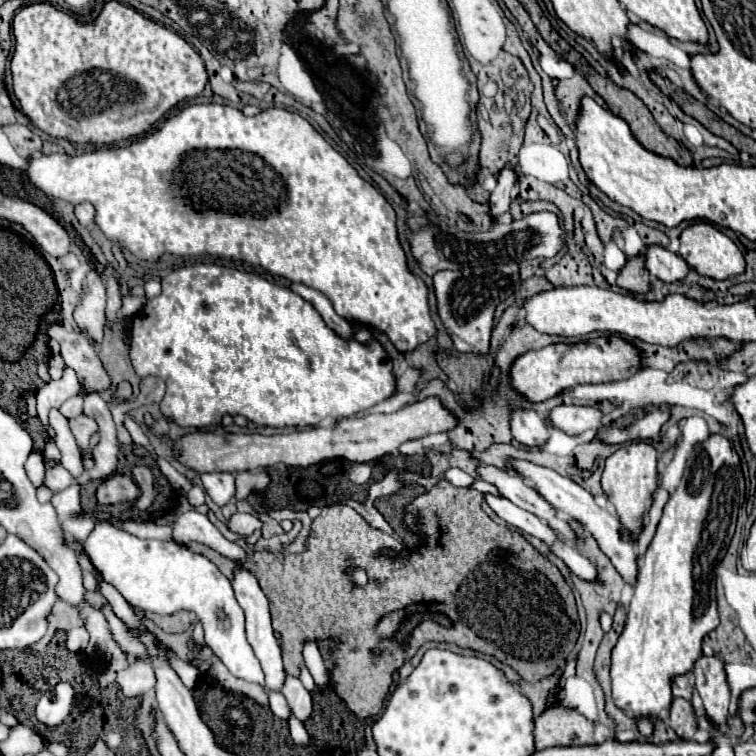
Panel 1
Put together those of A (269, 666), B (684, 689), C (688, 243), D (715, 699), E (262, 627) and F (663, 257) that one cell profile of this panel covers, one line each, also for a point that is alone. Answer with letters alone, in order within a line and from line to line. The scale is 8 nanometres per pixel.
A E
B
C
D
F

